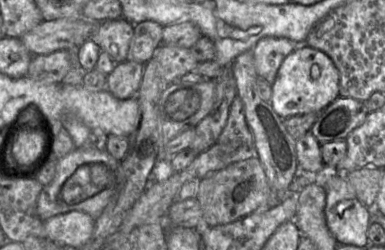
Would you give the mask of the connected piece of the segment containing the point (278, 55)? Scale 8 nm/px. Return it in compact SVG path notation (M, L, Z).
M261 38L252 50L258 77L272 84L283 59L299 45L287 38Z

